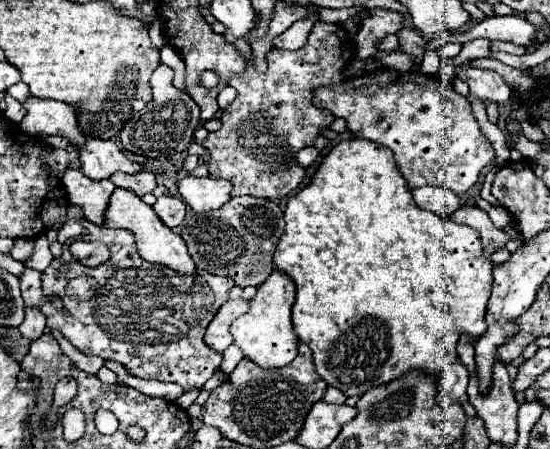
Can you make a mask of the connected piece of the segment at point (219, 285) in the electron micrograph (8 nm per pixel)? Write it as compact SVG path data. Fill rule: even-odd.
M83 221L83 235L85 241L101 241L111 249L111 259L95 269L83 267L77 263L71 253L69 245L75 239L67 239L63 245L63 255L59 259L53 259L51 265L43 271L43 293L47 297L57 295L63 301L63 307L57 309L49 301L41 307L43 315L47 317L47 327L59 329L67 341L71 341L81 353L85 355L97 355L103 359L113 359L117 363L123 363L125 369L141 379L157 379L157 381L173 381L183 387L183 391L201 389L207 379L213 377L213 373L219 369L223 357L217 351L211 351L203 343L203 335L219 307L229 299L227 293L233 287L233 279L229 277L217 277L209 273L191 273L191 275L179 275L167 267L145 263L137 249L135 239L125 229L107 229L97 227L93 223ZM67 265L69 269L61 275L61 267Z

